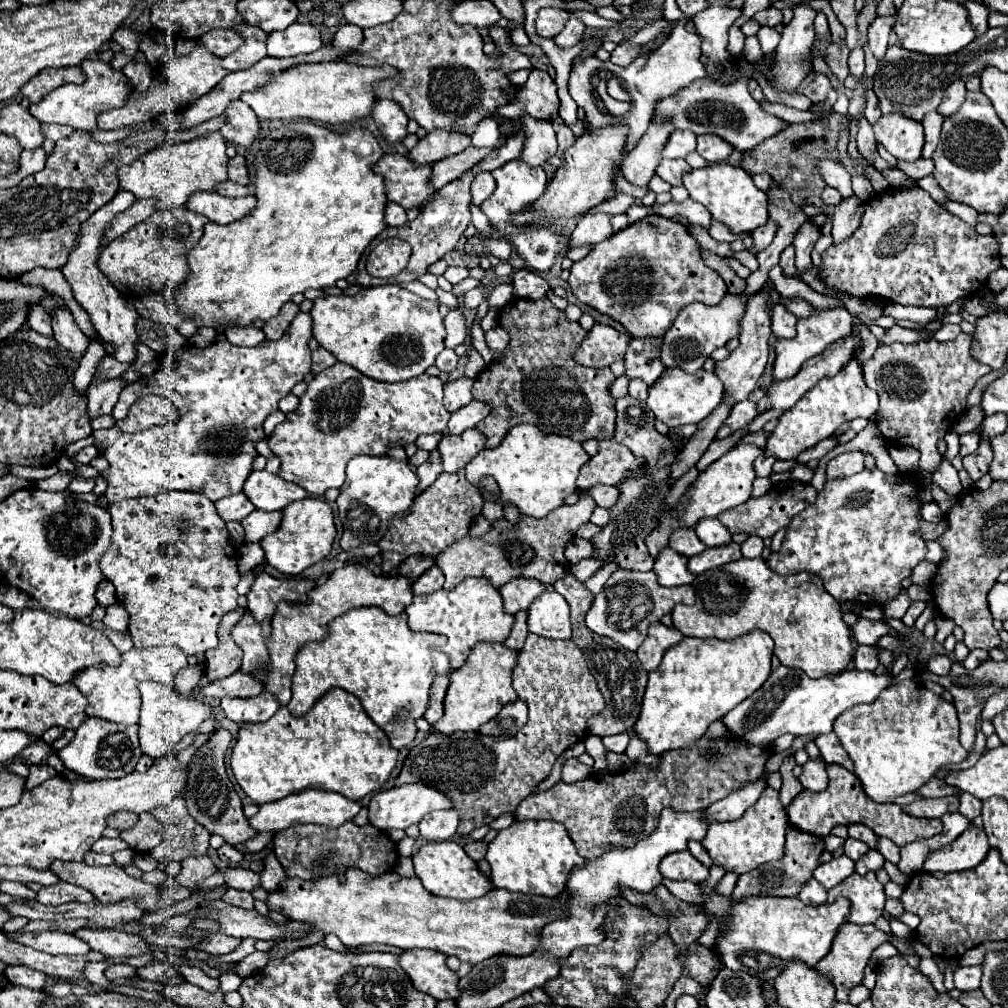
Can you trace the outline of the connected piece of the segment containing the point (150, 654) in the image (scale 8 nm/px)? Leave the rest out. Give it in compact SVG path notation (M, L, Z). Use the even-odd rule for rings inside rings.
M154 647L154 649L132 649L128 653L122 653L122 665L120 667L104 667L104 669L84 669L84 673L78 673L74 677L74 685L80 689L80 693L88 699L88 717L100 717L112 723L120 725L134 725L138 723L140 713L140 695L138 695L138 683L142 681L156 681L166 687L174 687L176 675L180 669L188 665L186 653L178 647Z

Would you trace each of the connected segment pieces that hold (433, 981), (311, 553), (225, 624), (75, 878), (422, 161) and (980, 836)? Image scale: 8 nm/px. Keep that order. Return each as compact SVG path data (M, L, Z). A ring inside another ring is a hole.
M406 949L398 957L398 963L412 979L412 985L428 993L430 997L440 999L456 999L458 991L458 977L454 971L446 967L446 957L434 951L418 951Z
M300 499L290 503L284 509L284 517L282 523L278 527L278 531L266 535L260 545L266 553L266 563L272 565L274 569L278 569L284 575L298 575L304 569L308 569L310 565L322 561L334 543L336 537L336 527L334 527L334 517L332 517L332 509L326 501L322 499Z
M238 607L230 611L228 615L222 617L220 629L218 629L218 639L220 645L216 649L206 651L206 679L216 681L222 677L228 677L240 669L242 661L242 649L230 639L230 629L240 621L242 613L246 613L246 607Z
M52 861L50 865L50 871L60 879L60 881L66 881L66 883L72 883L72 885L78 885L78 887L84 887L88 889L94 897L98 897L98 901L102 903L116 903L116 901L122 901L126 897L132 897L132 895L138 895L140 897L140 905L145 914L148 911L152 911L160 899L160 889L152 883L144 883L144 881L138 881L138 879L132 879L126 875L126 871L118 865L108 865L108 867L100 867L100 865L86 865L84 861Z
M436 129L418 141L418 145L408 153L408 159L414 165L432 165L444 157L462 153L466 147L470 147L470 137Z
M970 823L970 827L954 843L930 855L930 859L924 863L924 871L928 873L966 871L980 865L988 855L988 851L990 851L990 845L984 829Z

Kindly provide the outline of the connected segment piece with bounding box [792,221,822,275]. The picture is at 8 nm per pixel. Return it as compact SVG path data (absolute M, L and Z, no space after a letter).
M806 221L806 223L800 225L800 229L798 229L798 233L796 233L794 241L792 241L792 245L796 249L796 267L798 267L796 275L800 275L802 269L810 269L812 267L810 251L812 251L812 247L814 247L814 243L816 243L816 239L820 235L822 233L820 233L820 227L816 223Z

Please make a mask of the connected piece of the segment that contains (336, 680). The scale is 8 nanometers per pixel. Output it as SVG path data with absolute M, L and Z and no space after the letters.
M358 607L330 623L330 633L324 641L308 643L296 655L296 673L292 677L292 699L286 705L294 717L306 715L312 705L330 689L340 687L360 699L368 717L382 727L394 749L404 749L416 737L414 721L424 715L428 705L428 689L436 675L450 673L448 657L442 651L446 637L434 633L414 633L406 623L406 613L396 617L386 615L380 607Z

